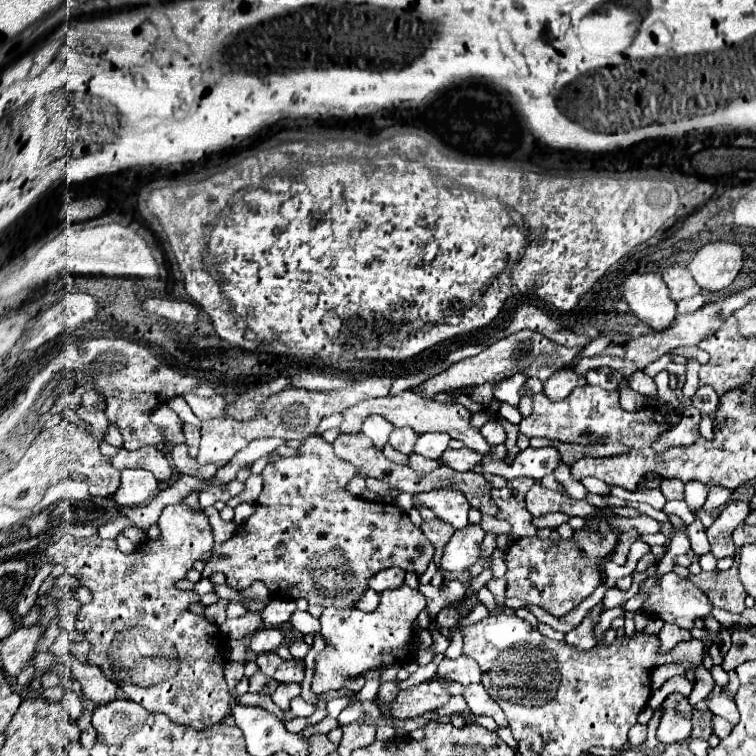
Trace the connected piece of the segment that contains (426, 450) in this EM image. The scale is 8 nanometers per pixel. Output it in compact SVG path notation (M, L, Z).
M426 433L426 435L418 437L412 451L420 453L428 459L438 459L446 451L448 441L450 441L450 437L446 433Z

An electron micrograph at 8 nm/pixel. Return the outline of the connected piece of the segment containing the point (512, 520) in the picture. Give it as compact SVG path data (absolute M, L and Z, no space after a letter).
M530 477L510 479L502 489L492 489L492 499L498 505L498 519L504 519L512 525L512 535L516 539L524 535L536 535L536 527L532 523L532 515L526 509L526 493L534 485Z

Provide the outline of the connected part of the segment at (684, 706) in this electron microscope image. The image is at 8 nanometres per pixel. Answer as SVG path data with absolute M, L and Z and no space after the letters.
M672 693L662 703L662 719L656 729L656 739L662 745L686 741L692 731L692 707L684 695Z

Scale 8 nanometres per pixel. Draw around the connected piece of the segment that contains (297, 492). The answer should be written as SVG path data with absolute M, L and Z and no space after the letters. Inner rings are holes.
M310 435L306 441L302 441L302 445L298 447L298 455L294 457L280 457L278 461L270 461L264 471L262 471L262 477L264 477L264 489L256 501L256 513L236 529L236 535L230 537L228 541L224 541L222 545L214 547L214 555L210 557L210 561L206 563L204 571L202 571L202 577L210 577L210 573L224 573L226 575L226 585L232 587L232 589L246 589L250 587L254 581L262 581L268 591L272 593L272 597L282 597L282 599L300 599L304 597L310 605L320 605L320 607L328 607L328 605L336 605L336 607L354 607L358 603L358 599L362 599L364 591L368 589L368 577L376 575L378 571L382 569L388 569L388 567L400 567L400 569L406 569L406 571L418 571L418 573L424 573L432 555L434 555L434 547L432 543L424 537L424 533L412 525L410 517L406 511L398 509L396 505L392 503L384 503L384 501L366 501L362 497L356 497L352 493L348 493L344 487L348 483L350 477L354 477L356 469L354 465L338 459L334 455L334 449L330 443L326 443L320 435Z

